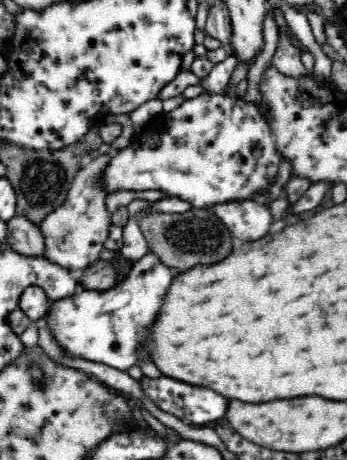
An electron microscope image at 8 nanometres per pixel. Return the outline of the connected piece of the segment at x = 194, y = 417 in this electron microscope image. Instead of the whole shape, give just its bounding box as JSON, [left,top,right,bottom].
[138,376,228,426]

